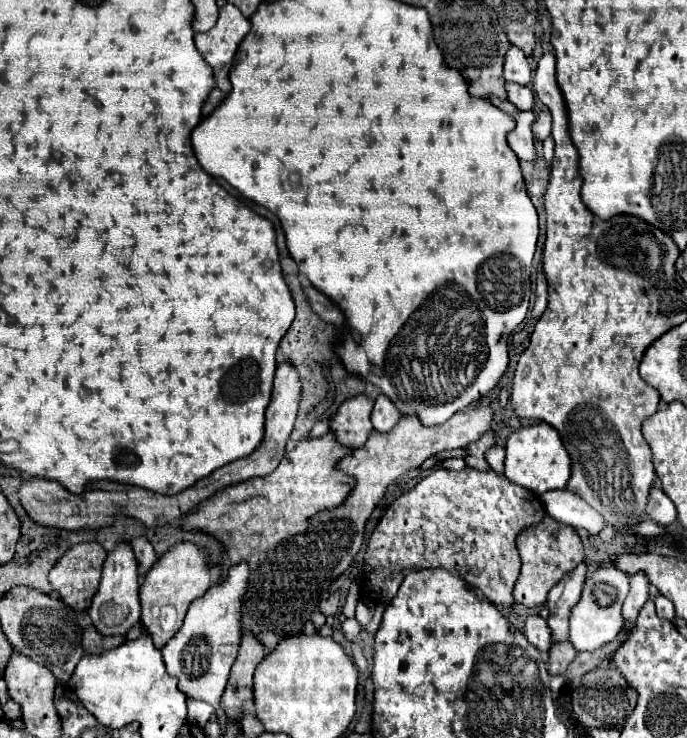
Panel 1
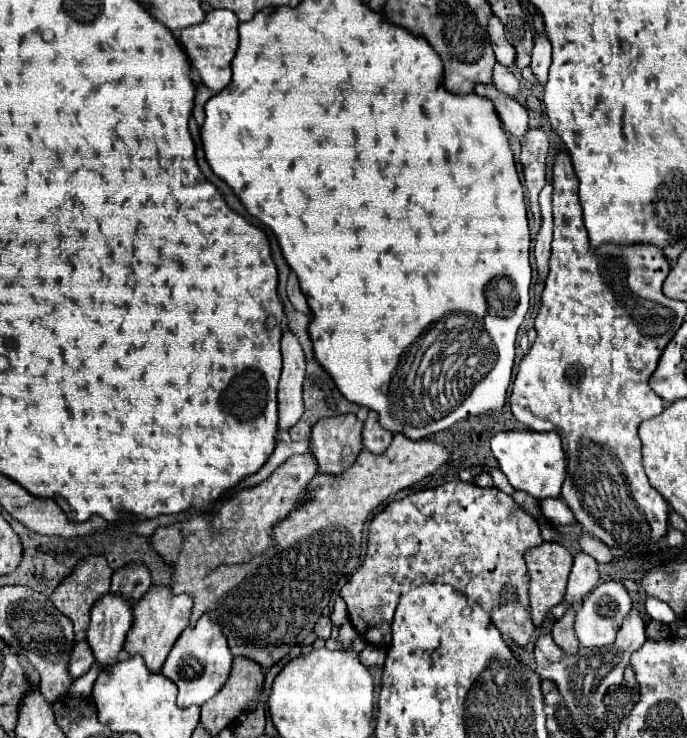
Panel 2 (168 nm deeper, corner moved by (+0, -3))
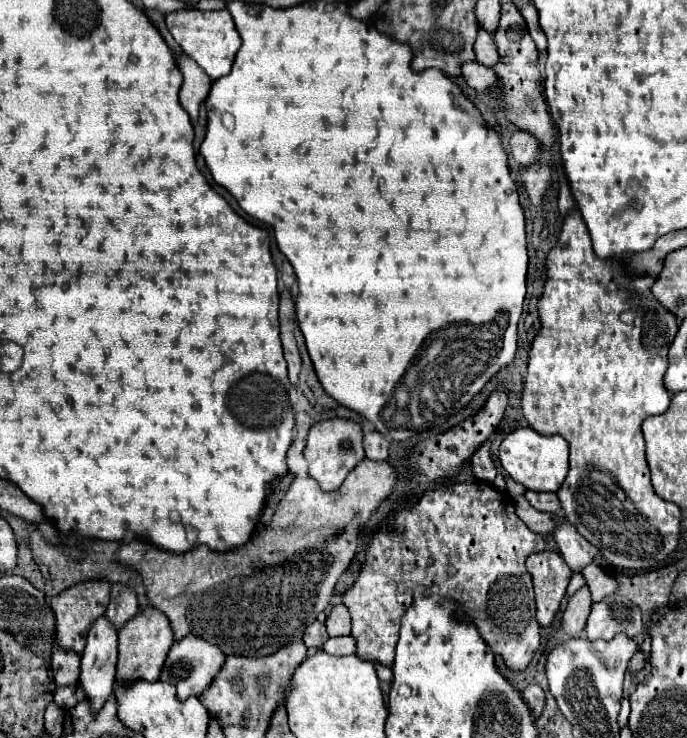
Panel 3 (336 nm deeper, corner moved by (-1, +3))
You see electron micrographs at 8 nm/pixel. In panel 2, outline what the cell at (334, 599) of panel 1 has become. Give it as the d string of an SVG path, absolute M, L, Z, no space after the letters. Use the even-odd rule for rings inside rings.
M321 615L317 625L315 625L315 633L317 637L321 639L329 639L331 637L331 629L333 629L333 623L331 623L331 617L329 615Z

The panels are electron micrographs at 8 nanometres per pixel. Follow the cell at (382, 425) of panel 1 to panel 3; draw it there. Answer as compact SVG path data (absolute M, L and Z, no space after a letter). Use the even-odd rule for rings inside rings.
M378 431L364 433L364 451L366 451L368 459L384 461L388 457L388 445L390 445L390 441L386 437L382 437Z

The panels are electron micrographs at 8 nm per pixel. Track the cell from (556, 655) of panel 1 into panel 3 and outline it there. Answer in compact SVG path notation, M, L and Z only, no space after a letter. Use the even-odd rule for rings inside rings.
M588 587L578 589L568 599L566 611L562 615L562 627L564 627L564 631L574 635L574 637L580 637L584 633L584 625L586 625L586 619L590 615L590 607L592 607L592 601L590 601Z

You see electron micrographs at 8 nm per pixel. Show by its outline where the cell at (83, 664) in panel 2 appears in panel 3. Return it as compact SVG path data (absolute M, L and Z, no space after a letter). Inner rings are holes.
M56 649L52 655L52 673L56 687L76 685L80 675L80 657L74 651Z

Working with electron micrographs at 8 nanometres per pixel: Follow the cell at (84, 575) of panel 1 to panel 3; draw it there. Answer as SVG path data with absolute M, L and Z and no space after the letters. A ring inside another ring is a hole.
M88 581L70 587L68 591L52 597L52 611L56 615L56 647L58 649L70 649L74 653L82 653L86 645L88 629L92 627L94 619L100 619L106 613L110 601L110 585L106 581Z

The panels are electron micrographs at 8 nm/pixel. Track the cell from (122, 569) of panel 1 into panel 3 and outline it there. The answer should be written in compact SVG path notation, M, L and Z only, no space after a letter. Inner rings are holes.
M100 617L94 621L94 625L88 633L86 649L84 649L82 661L80 661L80 677L78 677L78 687L84 691L84 697L90 703L90 711L94 711L94 713L98 713L100 707L104 707L106 699L114 691L116 661L118 661L116 655L118 655L118 633L106 617Z

